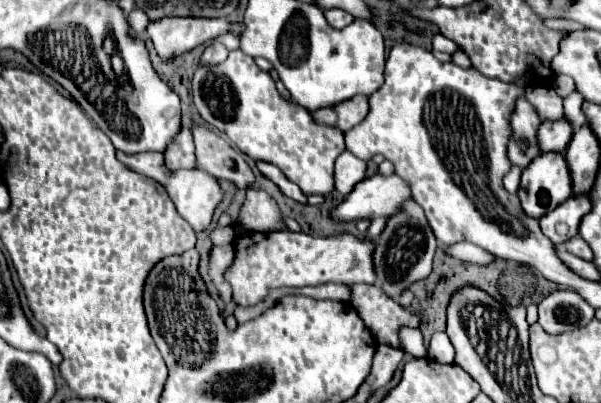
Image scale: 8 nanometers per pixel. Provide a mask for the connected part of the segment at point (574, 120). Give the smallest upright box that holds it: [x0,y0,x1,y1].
[564,92,584,130]

